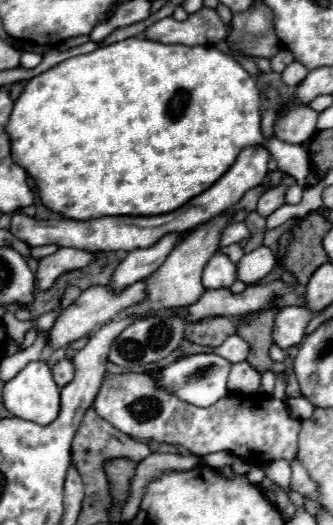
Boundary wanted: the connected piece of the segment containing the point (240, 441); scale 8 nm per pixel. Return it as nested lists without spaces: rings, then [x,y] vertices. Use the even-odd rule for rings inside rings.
[[[106,374],[100,386],[100,392],[94,400],[94,410],[98,416],[108,420],[112,426],[116,426],[120,432],[138,438],[138,440],[156,440],[156,442],[168,442],[168,444],[180,444],[192,454],[206,456],[212,452],[228,450],[250,464],[256,464],[256,460],[276,460],[276,458],[286,458],[290,460],[292,466],[292,488],[298,490],[302,496],[310,496],[316,500],[316,484],[310,480],[308,472],[304,466],[296,460],[296,450],[298,450],[298,432],[300,432],[300,420],[292,418],[288,412],[288,406],[282,400],[276,398],[258,398],[252,400],[252,396],[246,398],[236,398],[236,396],[226,396],[218,400],[214,406],[208,408],[198,408],[194,404],[186,404],[184,400],[178,400],[174,394],[166,392],[164,388],[158,388],[154,380],[148,374]]]

